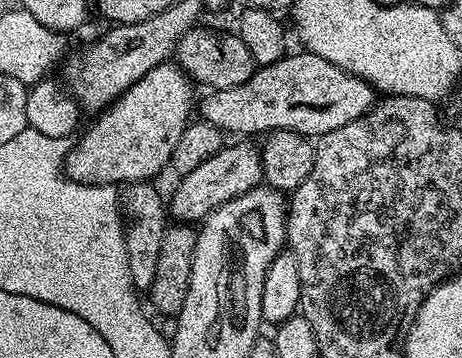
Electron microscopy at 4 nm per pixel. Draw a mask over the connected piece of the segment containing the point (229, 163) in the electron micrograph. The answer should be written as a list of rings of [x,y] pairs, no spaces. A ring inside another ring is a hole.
[[[228,143],[220,152],[213,154],[213,158],[201,162],[197,170],[189,170],[187,176],[178,177],[175,189],[169,196],[169,216],[172,221],[188,226],[198,225],[207,219],[213,210],[220,208],[225,202],[245,194],[249,190],[260,187],[263,179],[263,157],[260,149],[254,143]]]

